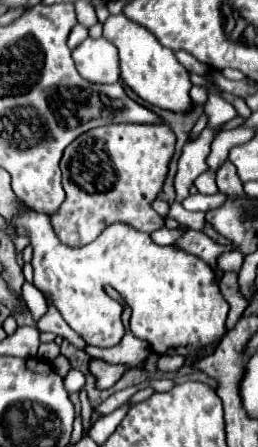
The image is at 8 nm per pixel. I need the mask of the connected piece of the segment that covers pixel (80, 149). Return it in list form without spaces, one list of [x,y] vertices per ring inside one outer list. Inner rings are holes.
[[[108,125],[90,129],[80,137],[76,137],[64,149],[60,161],[66,199],[60,205],[58,213],[50,217],[58,239],[68,247],[84,247],[92,243],[104,231],[104,227],[114,221],[130,223],[146,233],[162,229],[165,219],[152,209],[152,201],[158,197],[166,181],[168,165],[174,155],[174,143],[176,139],[172,137],[172,129],[168,125]]]

